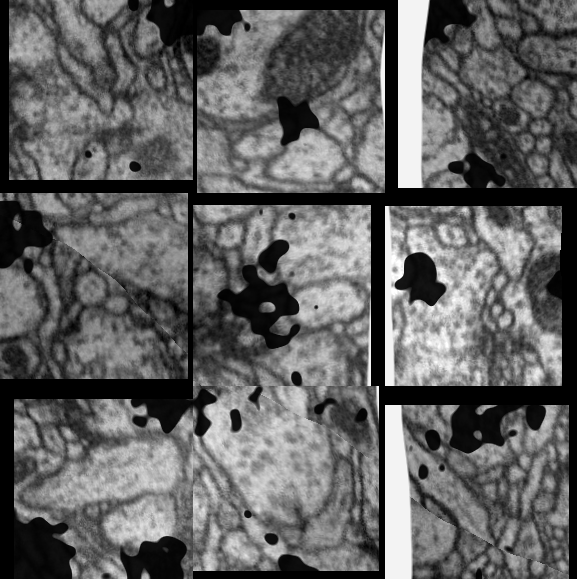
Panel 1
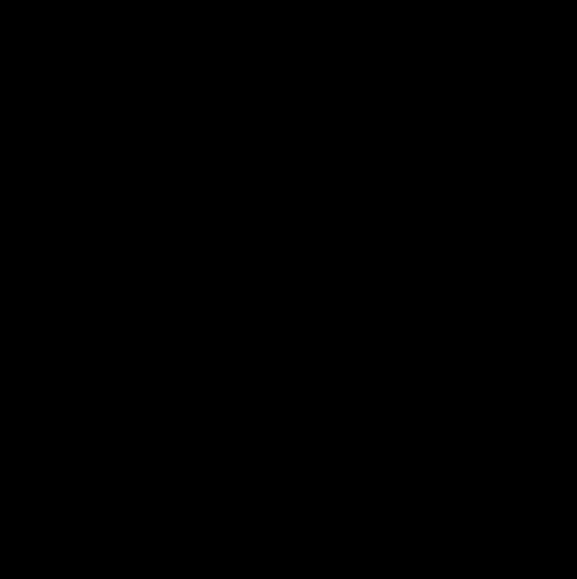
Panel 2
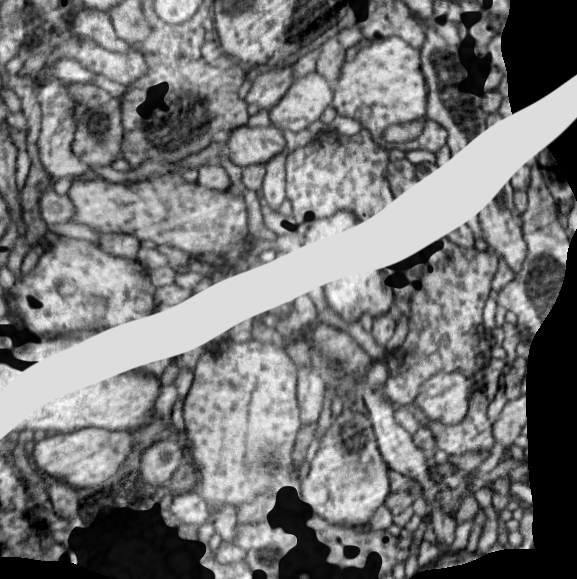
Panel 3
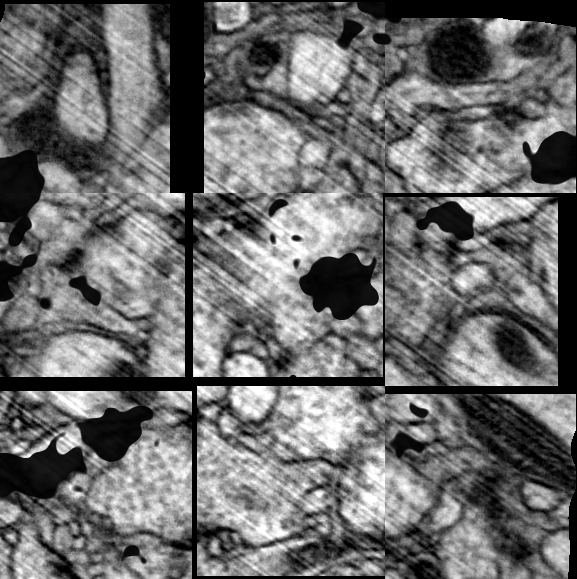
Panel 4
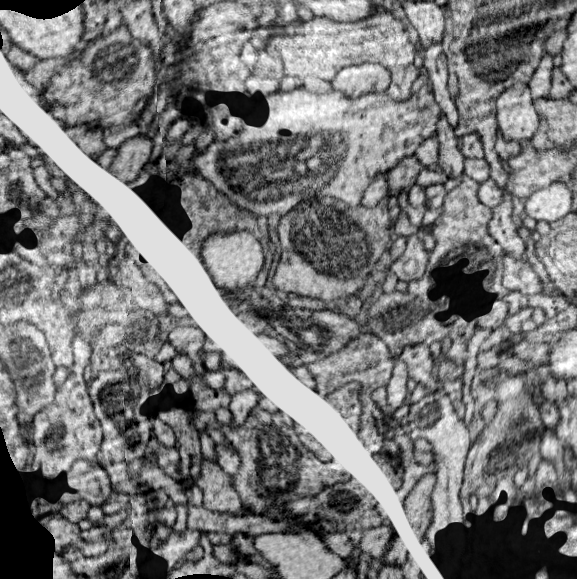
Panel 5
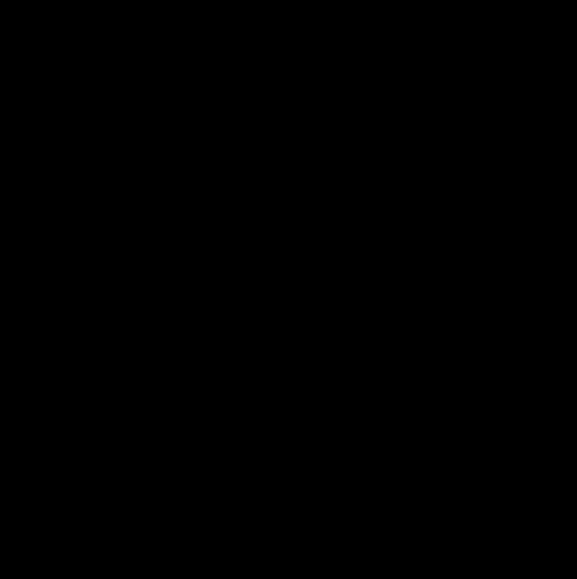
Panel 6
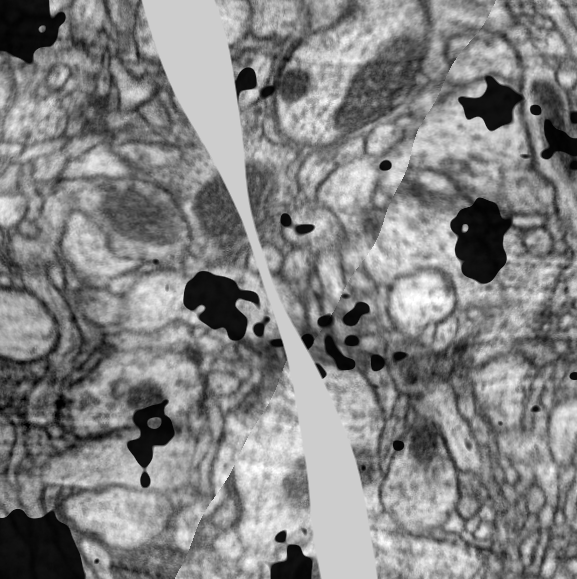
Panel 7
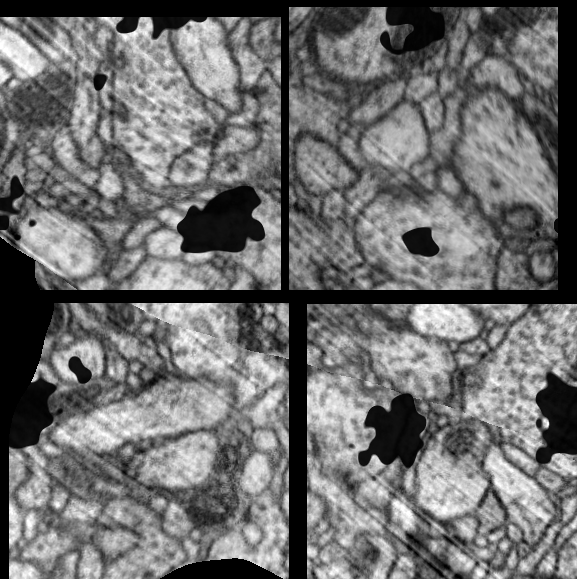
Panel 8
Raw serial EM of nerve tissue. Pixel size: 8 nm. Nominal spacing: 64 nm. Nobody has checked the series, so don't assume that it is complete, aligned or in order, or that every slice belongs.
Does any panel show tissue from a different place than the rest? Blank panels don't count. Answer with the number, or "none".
5

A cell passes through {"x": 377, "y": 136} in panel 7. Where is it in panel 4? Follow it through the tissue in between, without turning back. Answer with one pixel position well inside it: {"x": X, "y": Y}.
{"x": 423, "y": 434}

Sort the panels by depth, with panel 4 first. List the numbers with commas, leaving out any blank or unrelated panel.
4, 8, 1, 3, 7

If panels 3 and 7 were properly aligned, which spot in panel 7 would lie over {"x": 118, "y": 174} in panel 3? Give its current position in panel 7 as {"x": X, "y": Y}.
{"x": 177, "y": 262}

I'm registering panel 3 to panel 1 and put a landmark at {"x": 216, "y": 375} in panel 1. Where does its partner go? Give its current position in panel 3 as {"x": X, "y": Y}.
{"x": 259, "y": 354}

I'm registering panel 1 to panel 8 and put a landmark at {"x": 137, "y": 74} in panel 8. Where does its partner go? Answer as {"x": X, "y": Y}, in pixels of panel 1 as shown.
{"x": 33, "y": 90}

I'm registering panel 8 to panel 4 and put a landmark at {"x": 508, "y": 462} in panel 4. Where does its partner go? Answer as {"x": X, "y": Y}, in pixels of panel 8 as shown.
{"x": 454, "y": 14}

